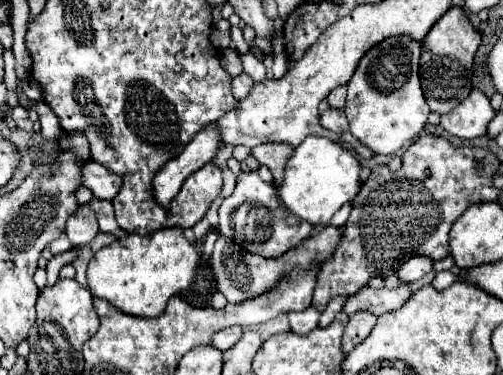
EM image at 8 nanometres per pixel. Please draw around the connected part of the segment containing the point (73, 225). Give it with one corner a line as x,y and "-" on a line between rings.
79,206
75,216
67,220
65,234
69,236
73,246
87,246
97,236
97,232
99,232
97,218
89,206

